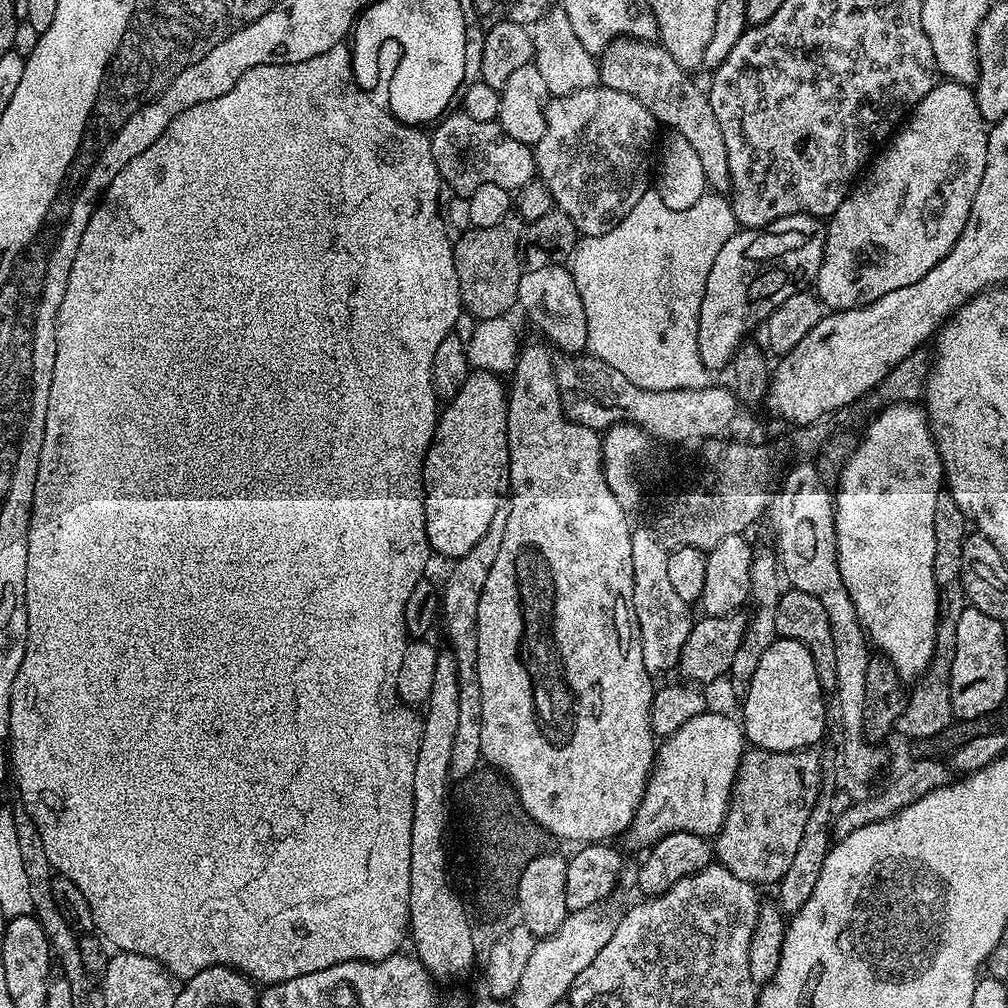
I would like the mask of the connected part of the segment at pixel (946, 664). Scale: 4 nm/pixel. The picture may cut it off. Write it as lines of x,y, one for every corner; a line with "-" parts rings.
956,590
952,600
945,599
940,606
940,618
936,622
936,654
932,657
931,664
928,665
927,672
920,677
916,688
910,692
910,699
905,703
904,713
898,718
895,726
897,733
908,736
909,741
930,738
946,726
953,723
952,703
950,702
950,690
948,689
948,679
950,670
954,662
954,646
956,645
956,635
958,634
958,618
962,618
962,610
966,607
966,597
963,591

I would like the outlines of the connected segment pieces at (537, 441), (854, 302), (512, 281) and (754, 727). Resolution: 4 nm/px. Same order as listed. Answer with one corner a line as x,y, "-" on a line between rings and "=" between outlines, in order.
526,343
519,349
516,368
510,373
510,387
507,389
508,398
508,486
510,499
507,501
508,517
506,518
506,530
502,533
502,547
498,550
498,559
494,561
494,567
490,569
490,575
486,578
486,586
482,586
482,598
478,598
478,686
482,690
482,750
480,751
483,763
491,766
499,772
518,794
526,814
538,822
553,838
560,840
580,840
579,842
608,842
619,834
627,833
632,825
632,819
636,817
638,806
644,797
644,788
648,784
648,777
652,774
652,765
658,755
658,740
652,731
652,688
653,677
646,670
642,662
642,642
640,641
640,627
634,614
634,566
632,565
632,534
633,529
628,528
629,513
620,505
618,498
614,498
614,490
606,482
604,473
604,445
599,431
587,428
584,425
575,424
565,416
560,404
559,387
556,385
556,364
552,360
553,353
543,343
=
955,80
937,82
930,94
911,109
899,131
887,141
885,152
881,151
871,161
868,177
849,191
827,221
824,257
814,285
815,295
825,309
841,312
861,308
882,298
882,294
890,294
890,290
918,282
952,250
966,226
974,194
978,194
978,182
982,182
986,170
988,153
989,129
978,110
975,91
=
510,214
502,218
502,222
496,223
489,228
469,227
455,241
452,253
458,270
458,286
460,287
460,302
465,313
473,316
476,321
507,317
511,308
517,307
518,282
522,275
520,268
520,236
522,240
522,221
519,216
=
777,638
758,658
758,670
750,678
744,696
744,720
742,727
747,743
754,748
771,752
802,752
817,747
816,743
824,736
824,699
820,687
820,676
816,673
817,657
797,638

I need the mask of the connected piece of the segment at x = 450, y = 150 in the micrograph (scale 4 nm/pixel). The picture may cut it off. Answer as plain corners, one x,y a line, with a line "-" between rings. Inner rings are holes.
463,110
445,115
431,129
430,139
432,157
440,172
441,181
447,187
449,184
461,198
471,196
474,190
478,190
478,186
487,184
518,190
536,176
536,157
529,145
510,138
510,134
506,134
499,123
477,122

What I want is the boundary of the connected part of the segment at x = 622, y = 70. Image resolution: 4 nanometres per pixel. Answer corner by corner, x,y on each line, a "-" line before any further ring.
621,36
607,44
603,52
599,53
598,67
603,87
630,94
630,98
638,98
638,102
650,110
657,125
664,127
665,124
665,129
682,134
682,138
690,142
690,147
697,152
702,162
702,174
706,174
708,188
713,193
731,193
730,160
718,118
714,118
714,110
705,89
700,89
692,81
693,77
682,66
678,66
674,58
670,58
667,50
650,40
633,40
630,36

